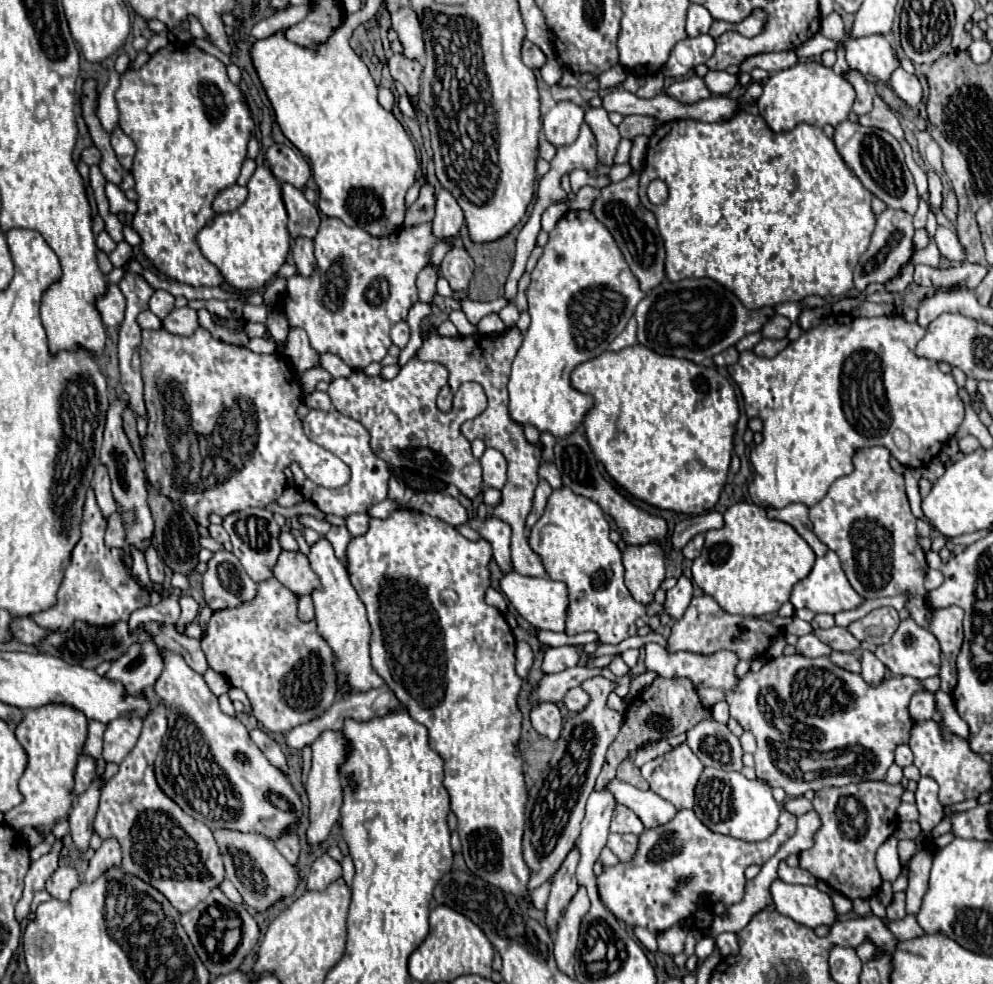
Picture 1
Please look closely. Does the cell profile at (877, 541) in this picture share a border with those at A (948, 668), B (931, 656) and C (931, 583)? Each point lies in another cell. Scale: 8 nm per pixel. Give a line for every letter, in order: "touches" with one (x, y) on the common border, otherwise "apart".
A: touches (929, 618)
B: touches (917, 623)
C: touches (923, 580)

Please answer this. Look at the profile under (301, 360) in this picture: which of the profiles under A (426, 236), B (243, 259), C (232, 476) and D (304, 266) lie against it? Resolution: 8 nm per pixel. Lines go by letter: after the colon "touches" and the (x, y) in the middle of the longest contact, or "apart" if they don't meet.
A: touches (308, 338)
B: apart
C: touches (290, 363)
D: apart

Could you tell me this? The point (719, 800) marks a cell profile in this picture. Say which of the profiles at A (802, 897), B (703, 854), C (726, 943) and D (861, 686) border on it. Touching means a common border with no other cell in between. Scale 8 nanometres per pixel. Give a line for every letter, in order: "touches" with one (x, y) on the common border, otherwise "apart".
A: apart
B: touches (733, 836)
C: apart
D: touches (765, 782)

